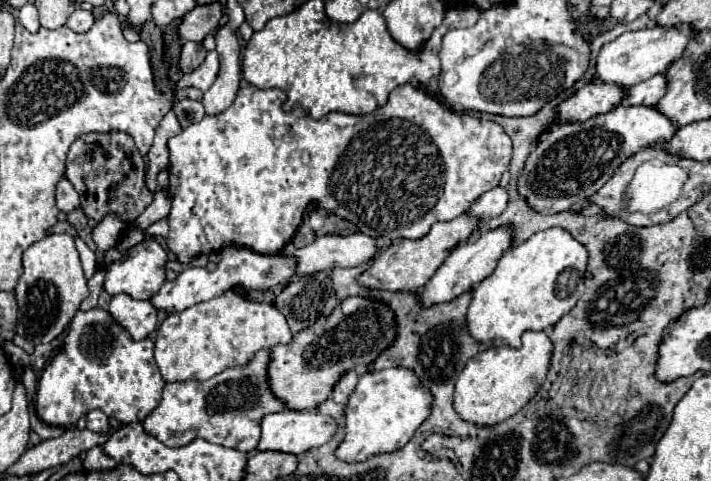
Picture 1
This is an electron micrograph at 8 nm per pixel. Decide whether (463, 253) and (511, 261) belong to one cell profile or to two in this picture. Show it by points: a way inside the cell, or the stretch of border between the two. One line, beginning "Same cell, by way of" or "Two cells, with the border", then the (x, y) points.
Two cells, with the border (471, 291), (484, 278), (492, 274), (498, 260), (512, 246)

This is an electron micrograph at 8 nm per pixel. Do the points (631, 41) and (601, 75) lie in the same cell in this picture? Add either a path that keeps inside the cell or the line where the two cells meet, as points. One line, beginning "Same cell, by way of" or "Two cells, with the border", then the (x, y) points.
Same cell, by way of (603, 66)

